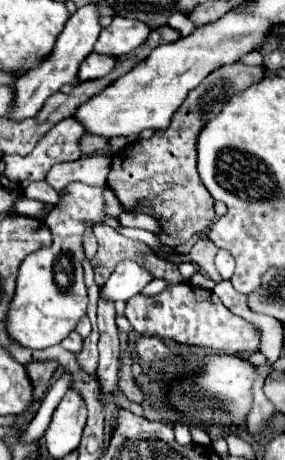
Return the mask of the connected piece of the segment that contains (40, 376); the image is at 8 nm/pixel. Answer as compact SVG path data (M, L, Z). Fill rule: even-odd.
M30 361L26 365L26 369L28 369L28 375L30 375L32 385L36 389L36 401L42 401L42 397L48 391L50 379L52 379L52 375L58 369L58 363L56 361L54 363L52 361Z

